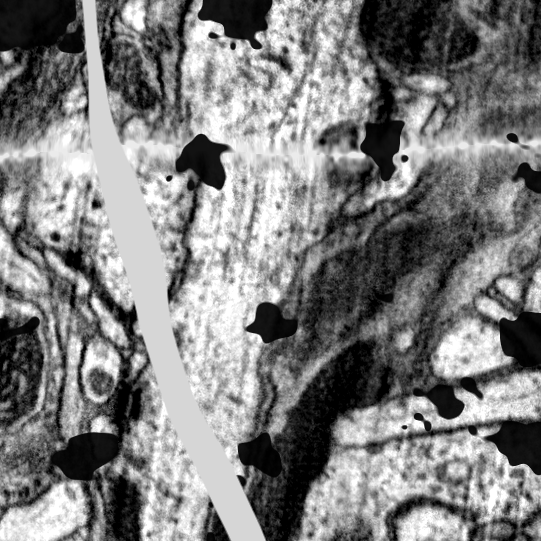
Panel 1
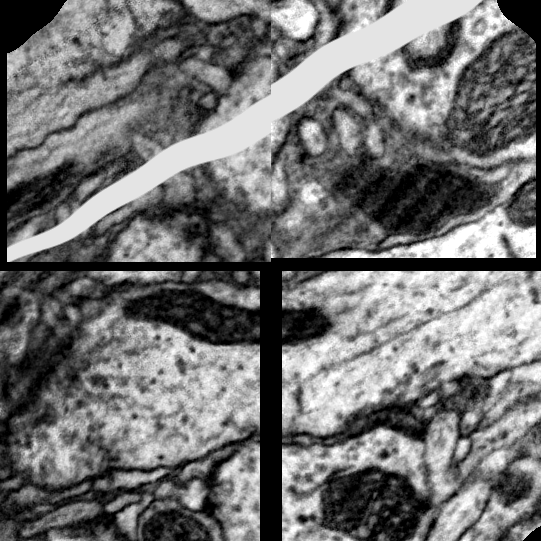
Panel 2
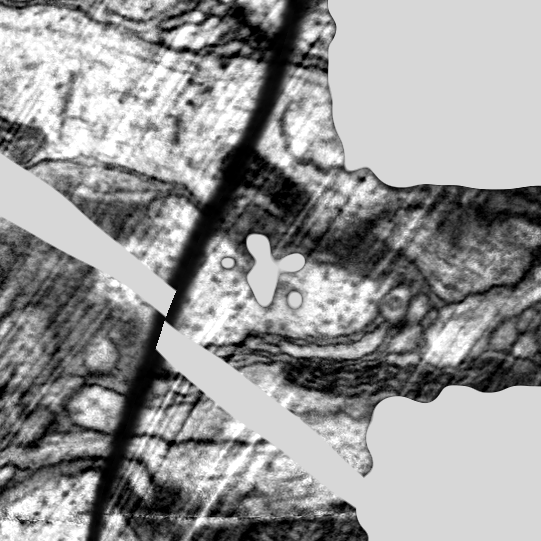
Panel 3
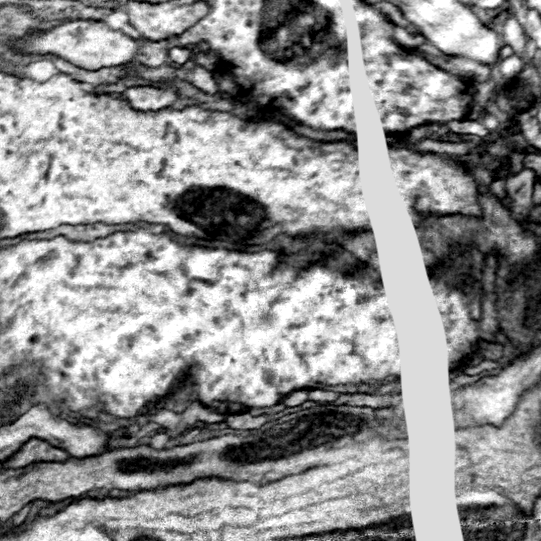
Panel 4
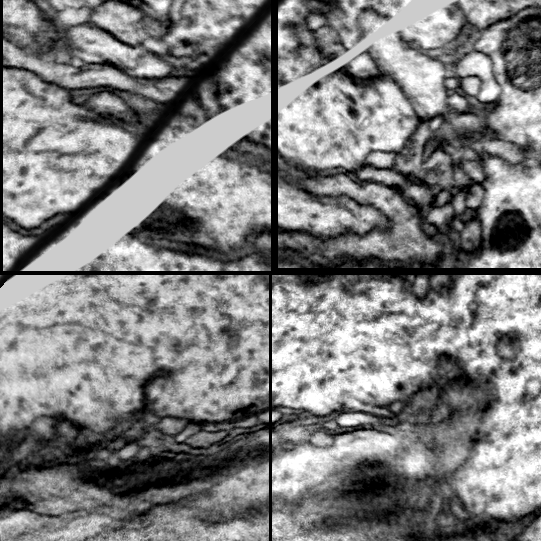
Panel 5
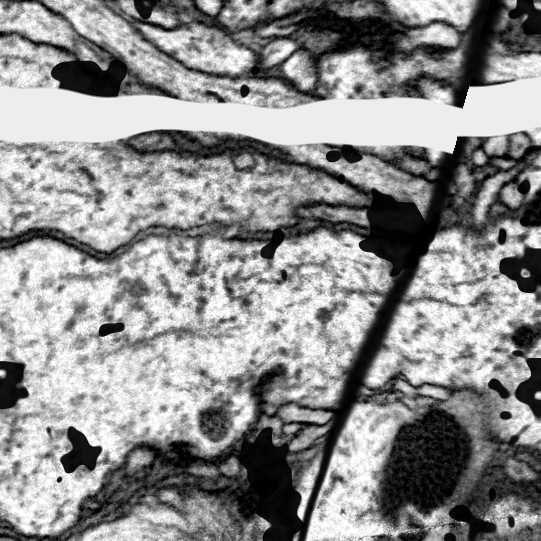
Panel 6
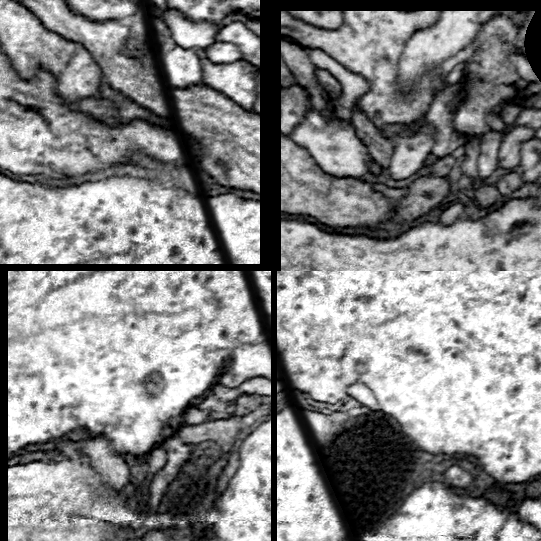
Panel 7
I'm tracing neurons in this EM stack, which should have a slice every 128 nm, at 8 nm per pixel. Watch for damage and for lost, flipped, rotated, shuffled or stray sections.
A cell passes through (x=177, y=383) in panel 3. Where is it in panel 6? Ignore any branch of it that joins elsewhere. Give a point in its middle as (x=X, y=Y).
(x=306, y=439)

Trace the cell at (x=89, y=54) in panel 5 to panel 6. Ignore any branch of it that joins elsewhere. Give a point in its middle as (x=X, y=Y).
(x=204, y=47)

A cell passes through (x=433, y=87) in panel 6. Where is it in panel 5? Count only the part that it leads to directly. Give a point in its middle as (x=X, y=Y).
(x=379, y=160)

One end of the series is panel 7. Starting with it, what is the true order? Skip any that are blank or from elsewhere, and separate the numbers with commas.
7, 6, 5, 4, 3, 2, 1

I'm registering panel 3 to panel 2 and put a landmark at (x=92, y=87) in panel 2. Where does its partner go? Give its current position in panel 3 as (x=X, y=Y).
(x=284, y=463)

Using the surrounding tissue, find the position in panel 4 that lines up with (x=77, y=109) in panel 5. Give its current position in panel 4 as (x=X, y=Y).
(x=95, y=117)

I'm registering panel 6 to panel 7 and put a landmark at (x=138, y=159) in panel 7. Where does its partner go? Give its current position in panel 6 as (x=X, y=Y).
(x=185, y=208)

